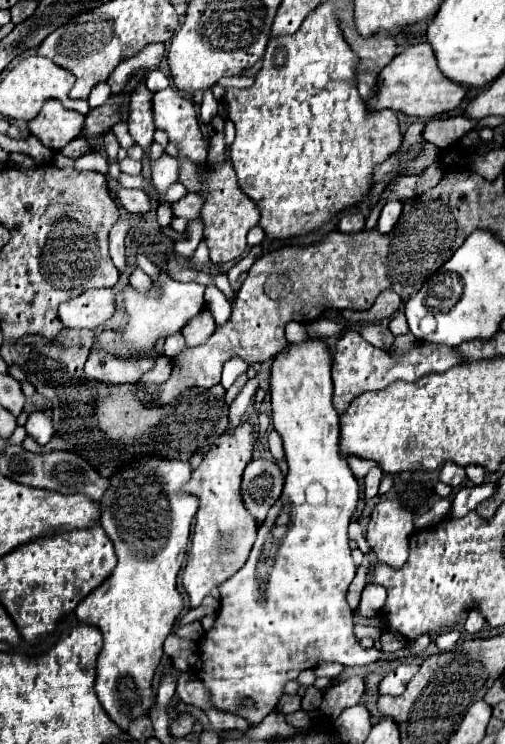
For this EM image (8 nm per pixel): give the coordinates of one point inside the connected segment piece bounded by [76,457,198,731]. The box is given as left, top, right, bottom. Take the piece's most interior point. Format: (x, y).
(135, 608)

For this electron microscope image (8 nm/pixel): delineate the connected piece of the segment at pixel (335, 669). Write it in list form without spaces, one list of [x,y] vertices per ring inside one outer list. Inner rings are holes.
[[[322,663],[322,665],[318,665],[316,669],[314,669],[314,673],[316,673],[316,677],[328,677],[328,679],[334,679],[334,677],[338,677],[340,673],[342,673],[342,665],[340,663]]]

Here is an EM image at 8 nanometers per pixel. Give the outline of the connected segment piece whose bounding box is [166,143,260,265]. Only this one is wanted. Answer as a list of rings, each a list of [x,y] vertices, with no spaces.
[[[168,143],[166,153],[180,161],[180,177],[178,183],[182,183],[190,193],[200,193],[204,197],[204,205],[200,211],[200,219],[204,223],[204,241],[210,249],[210,261],[214,265],[230,263],[236,261],[244,255],[248,243],[246,243],[246,233],[258,223],[258,209],[256,205],[240,191],[236,183],[236,175],[232,169],[230,161],[224,161],[218,167],[212,165],[192,165],[192,161],[184,161],[180,157],[176,143]]]

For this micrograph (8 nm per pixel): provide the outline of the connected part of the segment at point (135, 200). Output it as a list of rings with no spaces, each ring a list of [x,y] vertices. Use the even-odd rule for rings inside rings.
[[[108,179],[108,185],[110,185],[110,191],[118,197],[118,201],[124,205],[124,209],[128,213],[134,213],[134,215],[144,215],[152,209],[152,203],[150,203],[150,197],[142,191],[136,191],[136,189],[124,189],[122,185],[118,185],[116,181]]]

